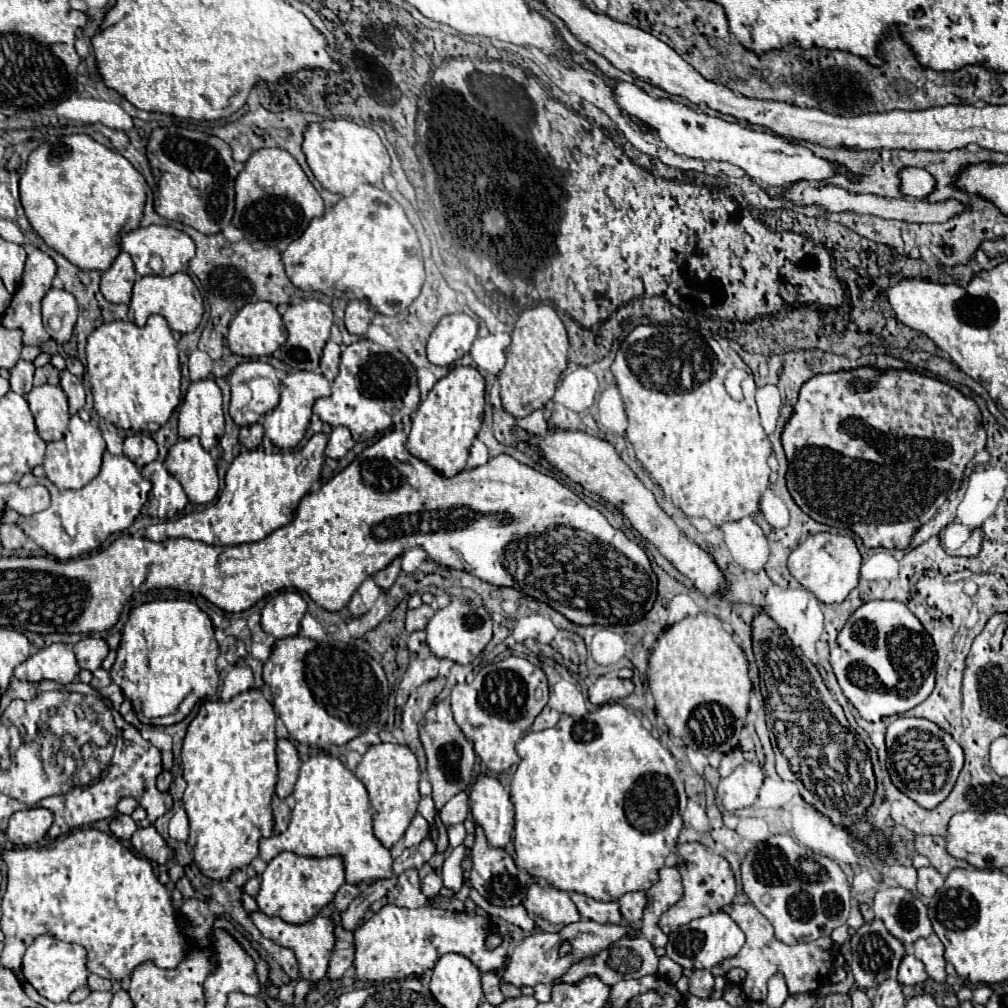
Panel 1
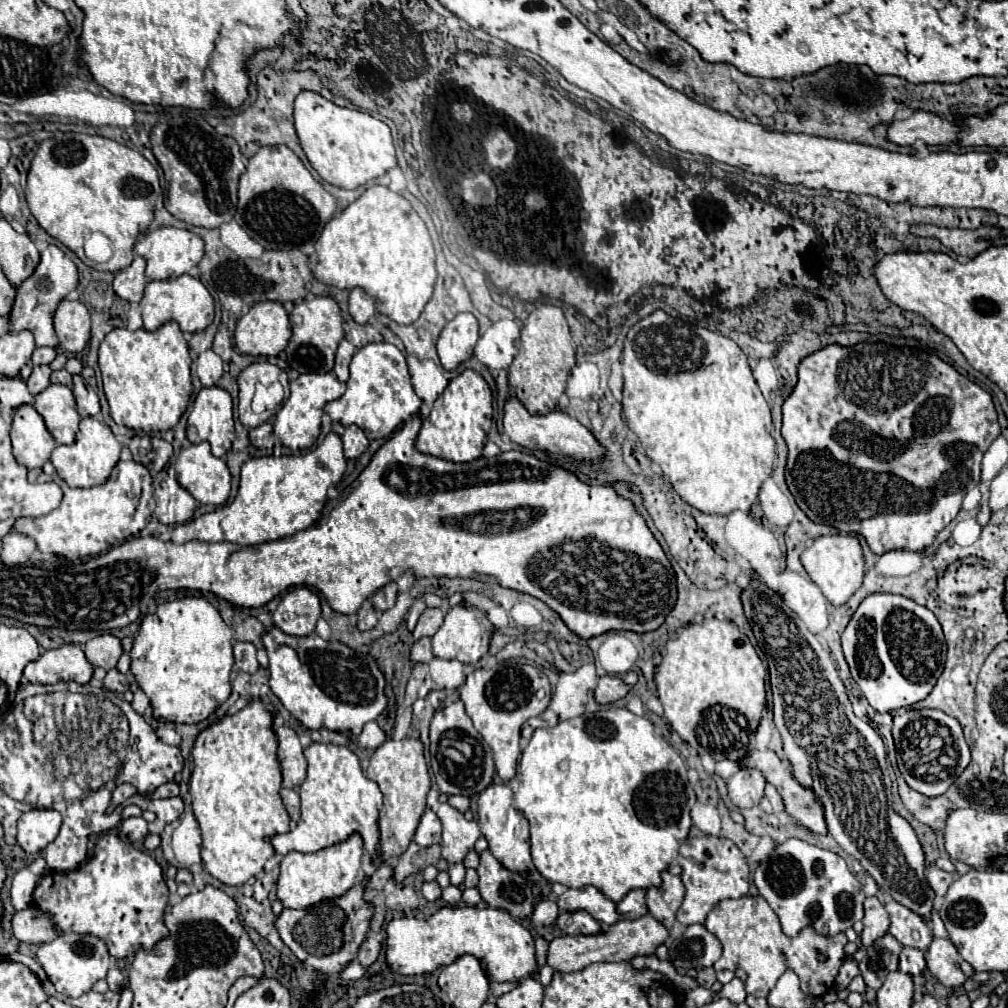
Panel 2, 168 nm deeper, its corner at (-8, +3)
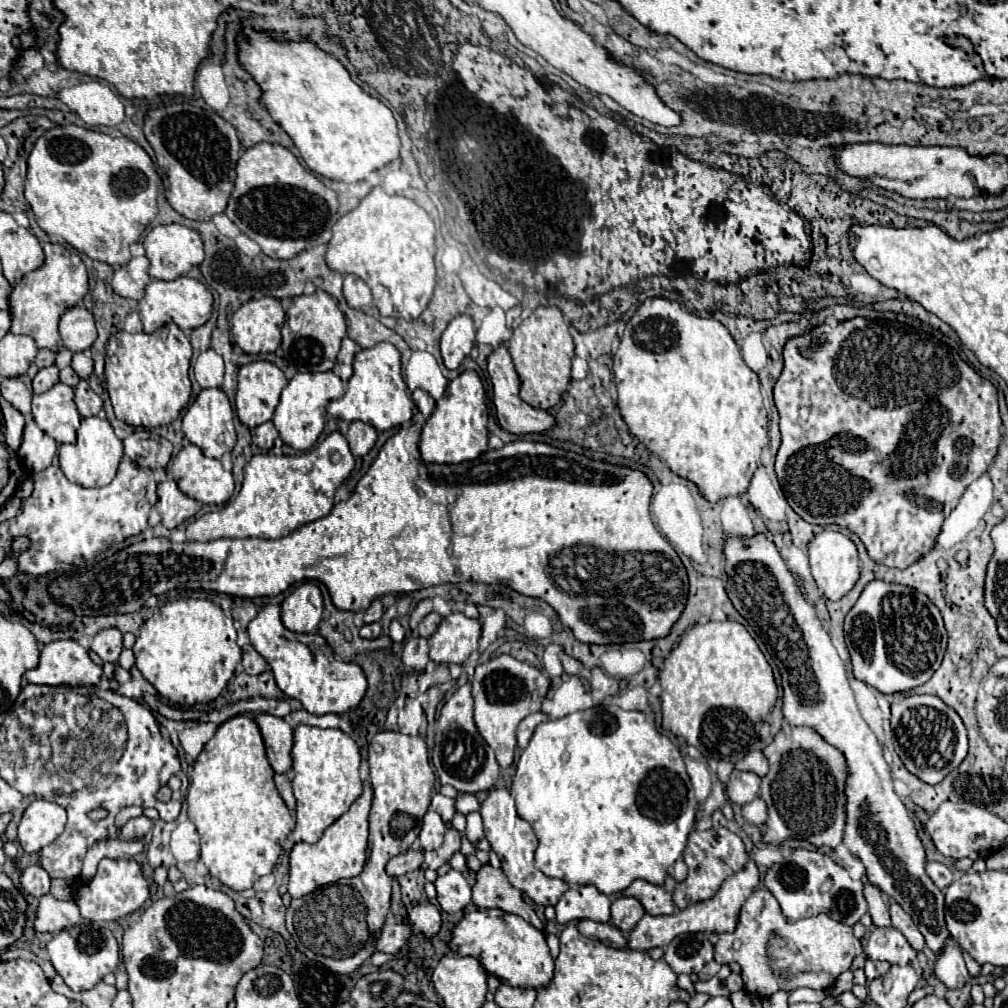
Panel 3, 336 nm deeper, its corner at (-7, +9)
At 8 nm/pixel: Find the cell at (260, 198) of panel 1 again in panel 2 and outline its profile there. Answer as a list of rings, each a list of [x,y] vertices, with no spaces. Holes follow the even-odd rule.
[[[261,147],[239,179],[239,203],[235,221],[243,231],[265,251],[299,249],[305,243],[315,243],[333,217],[337,201],[319,181],[313,179],[301,159],[287,147]]]

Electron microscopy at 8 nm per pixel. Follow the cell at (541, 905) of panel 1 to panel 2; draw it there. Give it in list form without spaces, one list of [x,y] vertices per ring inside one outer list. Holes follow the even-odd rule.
[[[577,911],[577,915],[561,913],[557,917],[557,925],[565,935],[597,935],[601,933],[601,925],[585,911]]]

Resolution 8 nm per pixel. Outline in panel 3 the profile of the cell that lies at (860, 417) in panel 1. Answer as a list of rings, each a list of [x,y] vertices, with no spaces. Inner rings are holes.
[[[856,317],[850,321],[838,323],[836,327],[830,327],[828,323],[824,323],[812,331],[808,331],[802,337],[788,339],[788,343],[784,347],[784,371],[774,385],[774,403],[780,413],[780,433],[782,433],[782,445],[776,455],[776,475],[778,475],[780,487],[788,499],[790,507],[808,523],[818,523],[818,525],[836,523],[840,527],[850,529],[852,533],[856,533],[862,539],[868,555],[876,563],[898,567],[898,569],[908,567],[910,563],[914,563],[916,559],[920,559],[922,555],[926,555],[932,549],[932,543],[934,543],[936,535],[940,533],[940,525],[942,525],[944,517],[950,515],[950,511],[956,507],[964,489],[974,479],[978,479],[982,473],[986,473],[986,469],[990,467],[990,463],[996,455],[996,449],[1002,441],[1002,433],[1000,433],[1002,421],[1000,421],[1000,413],[998,413],[996,387],[990,381],[982,379],[974,369],[970,369],[956,351],[952,351],[948,345],[936,341],[934,335],[924,333],[922,329],[898,323],[898,321],[884,321],[884,319],[876,321],[876,319]]]

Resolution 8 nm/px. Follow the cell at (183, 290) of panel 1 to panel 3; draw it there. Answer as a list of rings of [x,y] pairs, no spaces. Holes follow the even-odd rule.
[[[178,277],[174,281],[152,279],[146,285],[144,297],[138,301],[138,313],[144,323],[144,333],[152,333],[166,323],[176,323],[180,329],[196,329],[212,315],[212,293],[192,277]]]

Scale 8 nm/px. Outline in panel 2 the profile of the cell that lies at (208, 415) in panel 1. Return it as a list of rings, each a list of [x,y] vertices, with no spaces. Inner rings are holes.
[[[205,387],[195,397],[187,419],[187,439],[191,443],[209,441],[215,457],[225,457],[235,439],[231,395],[221,387]]]

